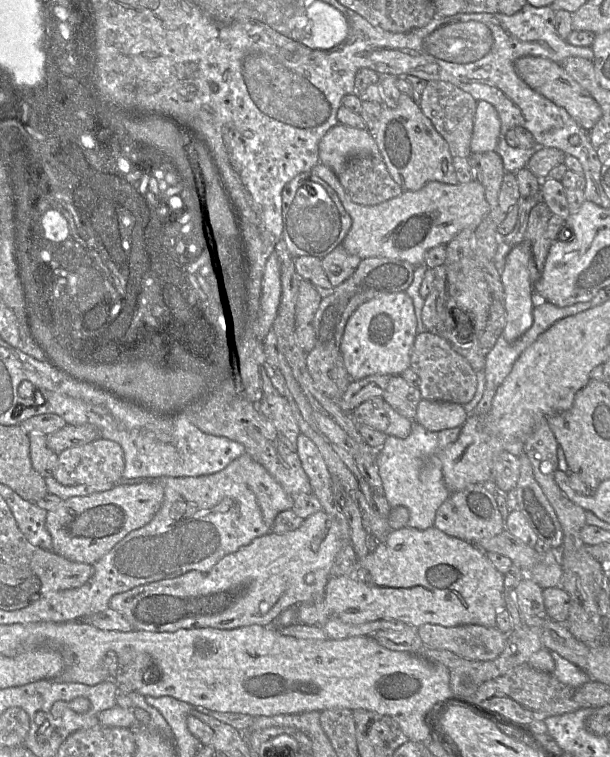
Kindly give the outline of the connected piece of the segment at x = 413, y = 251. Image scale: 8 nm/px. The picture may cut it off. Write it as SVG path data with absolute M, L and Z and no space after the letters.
M318 163L311 173L318 176L328 184L337 194L341 204L351 217L351 228L342 241L345 250L361 259L369 257L387 257L406 261L413 266L423 263L424 254L429 249L447 245L461 230L469 228L474 230L483 220L489 210L488 202L485 198L483 185L477 180L467 183L449 185L437 181L426 183L417 191L403 191L397 197L385 202L365 206L352 202L345 194L337 175L328 167Z

